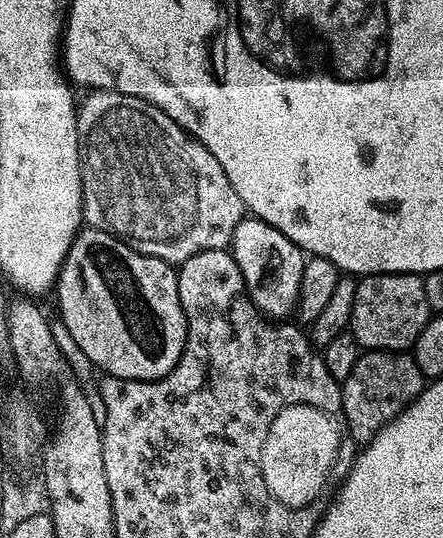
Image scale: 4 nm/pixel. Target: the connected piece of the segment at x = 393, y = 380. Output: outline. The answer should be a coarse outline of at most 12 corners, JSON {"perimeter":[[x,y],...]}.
{"perimeter":[[364,351],[341,382],[366,442],[425,387],[414,355]]}

